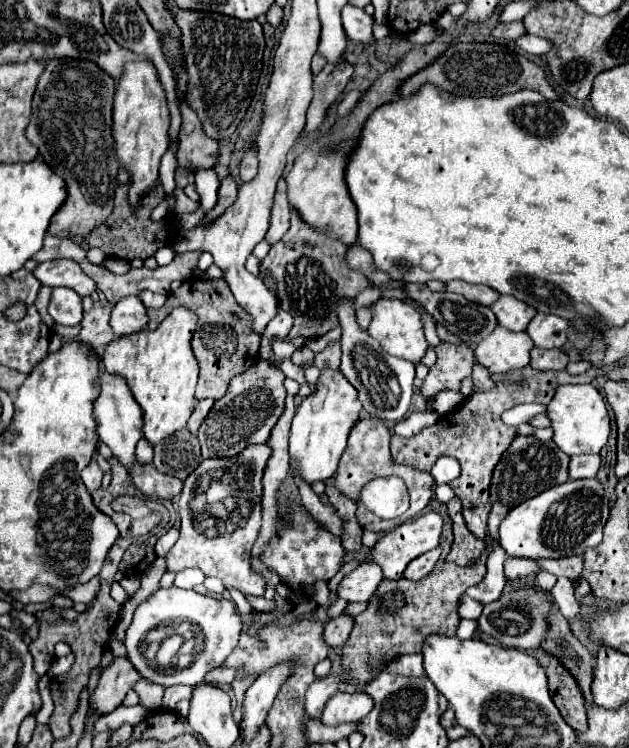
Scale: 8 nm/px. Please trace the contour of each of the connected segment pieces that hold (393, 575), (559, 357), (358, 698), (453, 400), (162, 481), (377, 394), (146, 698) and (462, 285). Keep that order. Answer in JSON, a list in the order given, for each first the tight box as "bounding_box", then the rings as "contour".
[{"bounding_box":[370,512,442,580],"contour":[[[426,512],[422,516],[418,516],[416,520],[410,520],[410,522],[404,522],[400,524],[396,530],[384,534],[376,546],[372,548],[370,552],[370,558],[372,562],[376,562],[382,572],[384,572],[384,578],[388,580],[400,580],[406,566],[410,564],[410,560],[414,560],[416,556],[432,550],[438,546],[438,540],[440,540],[440,530],[442,530],[442,518],[436,514],[436,512]]]},{"bounding_box":[530,348,570,370],"contour":[[[534,348],[530,356],[532,356],[530,366],[534,366],[536,370],[564,370],[566,364],[570,362],[568,354],[560,348],[552,348],[552,350]]]},{"bounding_box":[322,692,374,726],"contour":[[[352,692],[352,694],[334,694],[322,714],[322,722],[326,726],[340,726],[346,722],[358,722],[372,710],[374,702],[366,692]]]},{"bounding_box":[428,390,466,414],"contour":[[[444,390],[440,394],[436,394],[428,404],[438,412],[438,414],[452,414],[452,410],[460,408],[464,404],[466,396],[460,394],[460,392],[450,392],[450,390]]]},{"bounding_box":[130,462,182,498],"contour":[[[136,462],[130,472],[134,486],[152,498],[176,498],[182,492],[182,482],[168,474],[160,474],[154,466],[140,466]]]},{"bounding_box":[340,300,414,422],"contour":[[[352,300],[340,302],[340,326],[342,326],[342,366],[340,372],[346,376],[346,380],[358,390],[358,400],[362,402],[364,410],[380,418],[384,422],[396,422],[402,420],[410,408],[412,398],[412,382],[414,382],[414,364],[408,360],[400,360],[396,356],[390,356],[382,346],[360,330],[356,322],[356,312],[352,308]]]},{"bounding_box":[134,678,164,708],"contour":[[[142,678],[142,682],[136,682],[134,690],[140,696],[140,704],[154,704],[154,708],[162,706],[162,696],[164,696],[162,686],[156,686],[154,682],[148,682],[146,678]]]},{"bounding_box":[446,280,500,306],"contour":[[[452,280],[446,284],[446,290],[448,292],[456,292],[456,294],[462,294],[464,298],[468,298],[470,302],[476,302],[476,304],[484,304],[484,306],[490,306],[492,302],[496,302],[500,298],[500,294],[488,286],[482,286],[482,284],[468,284],[468,282],[462,282],[462,280]]]}]

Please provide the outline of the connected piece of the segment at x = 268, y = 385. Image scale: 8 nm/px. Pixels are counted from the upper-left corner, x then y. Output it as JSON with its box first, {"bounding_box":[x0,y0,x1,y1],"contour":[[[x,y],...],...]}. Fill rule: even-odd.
{"bounding_box":[196,360,286,458],"contour":[[[258,360],[244,374],[232,378],[228,392],[214,402],[196,434],[202,446],[202,458],[230,458],[250,444],[266,442],[284,412],[284,378],[286,376],[280,368],[272,368],[264,360]]]}

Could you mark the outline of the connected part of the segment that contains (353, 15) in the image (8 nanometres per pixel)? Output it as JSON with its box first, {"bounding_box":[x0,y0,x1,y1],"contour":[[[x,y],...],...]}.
{"bounding_box":[342,4,374,44],"contour":[[[346,4],[342,8],[342,26],[346,30],[346,36],[354,44],[368,44],[368,42],[374,40],[374,36],[372,36],[372,16],[368,16],[362,8]]]}

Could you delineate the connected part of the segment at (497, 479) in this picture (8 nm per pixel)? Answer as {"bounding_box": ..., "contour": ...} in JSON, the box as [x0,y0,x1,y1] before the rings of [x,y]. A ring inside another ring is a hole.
{"bounding_box":[488,436,570,538],"contour":[[[516,436],[512,440],[512,444],[508,446],[508,450],[502,454],[500,462],[496,464],[496,470],[492,472],[492,482],[490,482],[490,504],[492,504],[492,512],[488,516],[488,530],[490,534],[496,538],[496,530],[504,518],[504,514],[508,514],[508,510],[512,510],[512,506],[518,506],[520,502],[524,502],[526,498],[532,498],[556,484],[564,484],[568,480],[568,462],[570,456],[566,456],[552,440],[550,442],[540,442],[532,436]]]}

